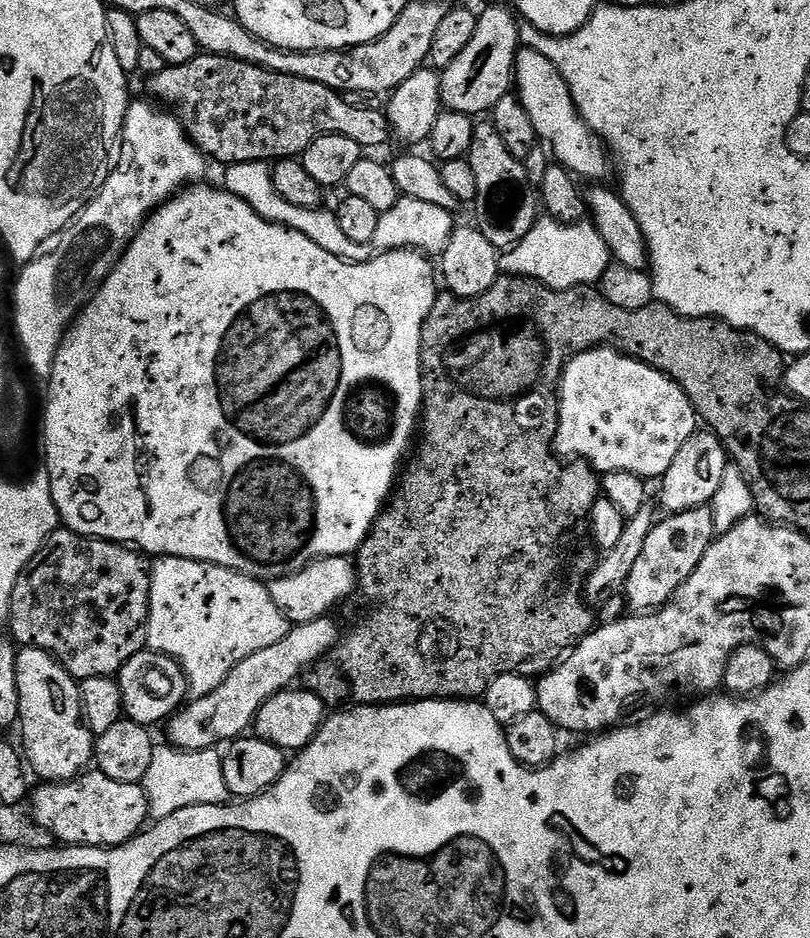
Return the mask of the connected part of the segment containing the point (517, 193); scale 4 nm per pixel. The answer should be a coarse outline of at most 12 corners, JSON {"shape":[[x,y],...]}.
{"shape":[[491,119],[467,154],[475,227],[498,250],[542,216],[537,185]]}

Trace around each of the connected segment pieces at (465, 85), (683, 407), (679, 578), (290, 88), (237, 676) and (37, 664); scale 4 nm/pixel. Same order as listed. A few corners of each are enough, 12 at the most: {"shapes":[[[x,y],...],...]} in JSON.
{"shapes":[[[492,4],[440,72],[440,103],[476,118],[513,91],[517,13]],[[612,346],[560,373],[555,451],[663,478],[698,431],[669,376]],[[708,506],[655,523],[622,591],[661,608],[716,537]],[[198,54],[147,77],[220,166],[300,158],[387,111],[306,78]],[[328,616],[289,627],[167,721],[200,752],[241,739],[260,707],[336,647]],[[40,648],[16,661],[18,733],[44,782],[94,760],[79,683]]]}

